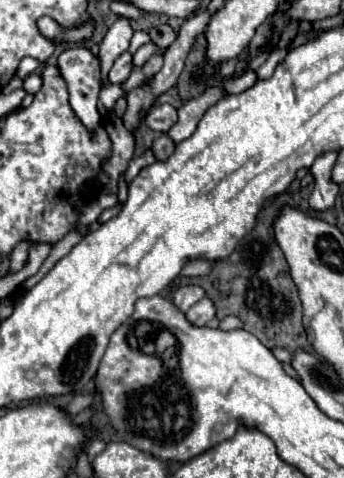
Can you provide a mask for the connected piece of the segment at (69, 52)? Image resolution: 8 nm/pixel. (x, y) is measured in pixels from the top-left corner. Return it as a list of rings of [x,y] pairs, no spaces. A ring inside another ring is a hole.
[[[76,45],[66,49],[58,57],[58,69],[68,87],[72,111],[90,131],[90,135],[94,135],[102,125],[102,117],[96,111],[96,101],[100,93],[98,59],[90,53],[90,49]]]

